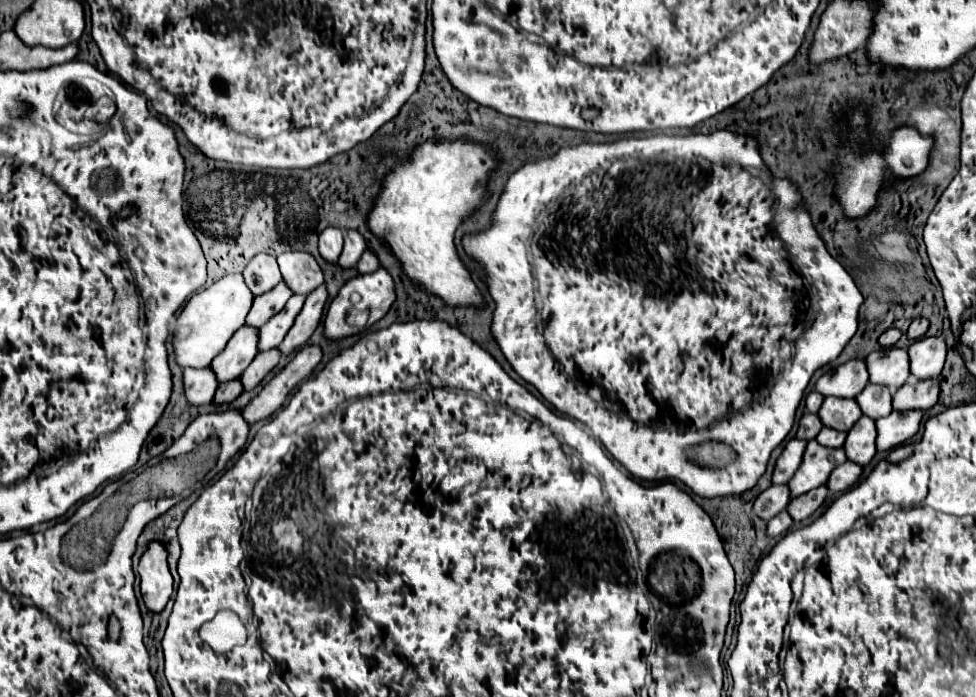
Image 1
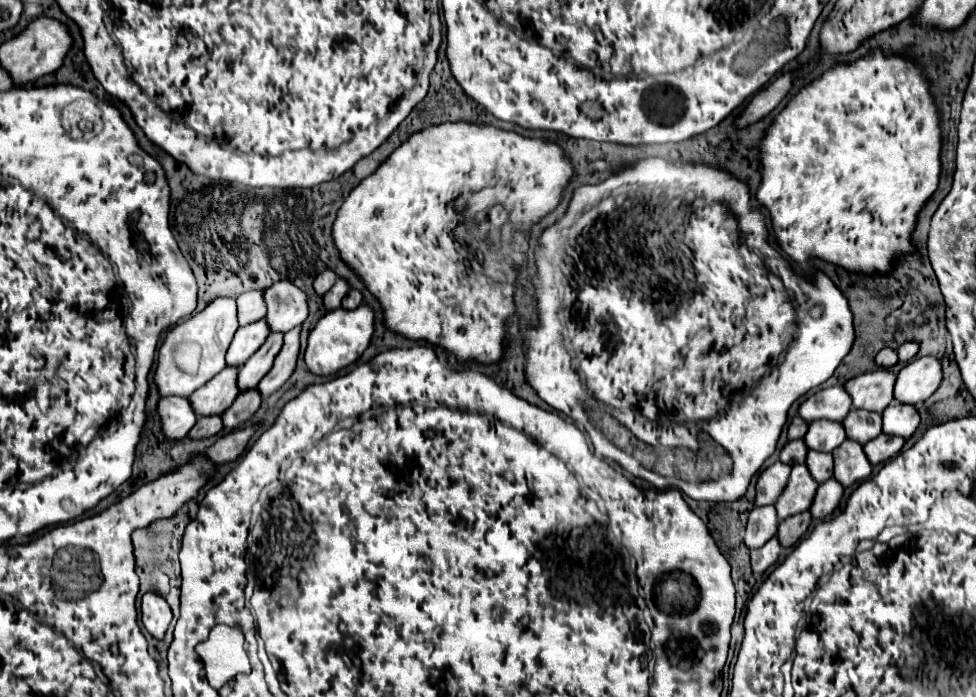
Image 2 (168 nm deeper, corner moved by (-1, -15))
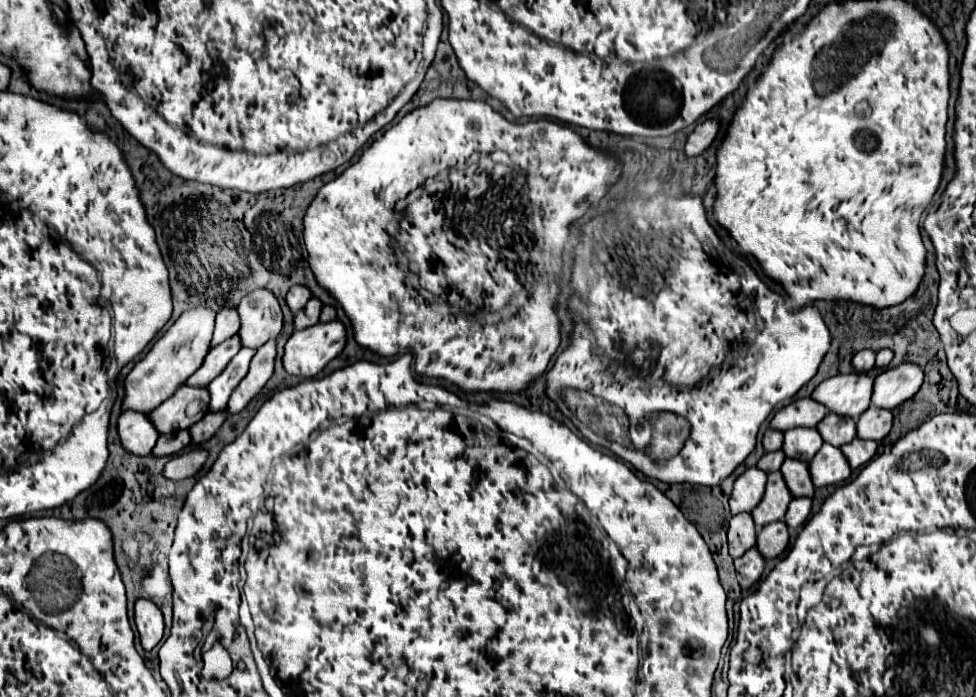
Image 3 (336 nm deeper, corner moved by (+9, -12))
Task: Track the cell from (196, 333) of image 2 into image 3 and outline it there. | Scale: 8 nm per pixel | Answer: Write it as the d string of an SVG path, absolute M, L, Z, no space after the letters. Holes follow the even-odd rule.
M198 305L176 319L176 323L154 343L150 353L146 353L124 379L126 395L122 399L122 411L136 409L138 413L150 413L166 401L166 397L174 395L174 391L202 365L210 349L214 317L216 313L208 305Z

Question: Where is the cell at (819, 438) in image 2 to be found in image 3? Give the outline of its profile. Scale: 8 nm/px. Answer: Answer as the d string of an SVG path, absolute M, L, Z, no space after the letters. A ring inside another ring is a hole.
M798 427L784 433L784 443L782 443L784 457L806 461L812 459L820 447L822 447L822 437L816 429Z

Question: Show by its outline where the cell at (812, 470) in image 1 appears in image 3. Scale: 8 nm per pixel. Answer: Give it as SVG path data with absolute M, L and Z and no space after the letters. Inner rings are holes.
M780 471L768 473L766 493L764 493L762 501L750 513L752 519L754 519L756 529L760 529L760 527L764 527L768 523L774 523L774 521L782 521L790 501L792 501L792 495L786 489L782 473Z

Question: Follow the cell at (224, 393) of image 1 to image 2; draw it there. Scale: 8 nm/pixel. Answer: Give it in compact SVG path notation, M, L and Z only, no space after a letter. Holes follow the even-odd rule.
M200 416L196 426L190 430L190 438L206 438L206 436L214 436L220 430L224 430L222 426L222 416Z

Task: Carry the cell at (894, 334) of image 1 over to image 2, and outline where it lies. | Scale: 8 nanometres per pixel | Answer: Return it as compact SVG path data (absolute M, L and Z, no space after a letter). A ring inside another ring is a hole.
M884 348L884 350L880 350L878 356L876 356L876 364L882 366L882 368L890 368L890 366L894 366L896 362L898 362L898 352L892 350L892 348Z

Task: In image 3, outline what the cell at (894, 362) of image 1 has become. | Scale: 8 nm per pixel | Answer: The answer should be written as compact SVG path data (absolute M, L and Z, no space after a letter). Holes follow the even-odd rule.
M866 373L836 375L822 381L810 397L840 417L858 419L870 407L872 383L874 379Z

